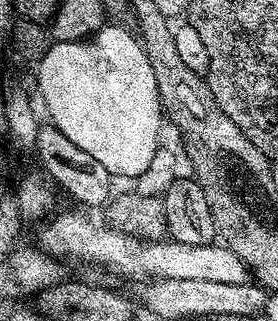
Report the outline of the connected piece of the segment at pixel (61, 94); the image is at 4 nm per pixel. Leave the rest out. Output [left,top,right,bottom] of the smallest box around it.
[36,23,162,178]

